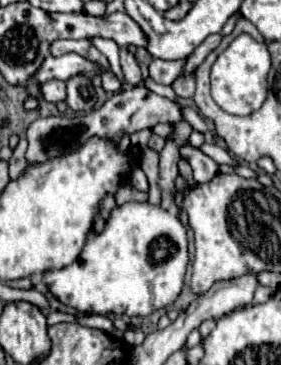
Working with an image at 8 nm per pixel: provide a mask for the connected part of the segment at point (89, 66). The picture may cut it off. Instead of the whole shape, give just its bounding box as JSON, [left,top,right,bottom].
[33,52,99,84]

